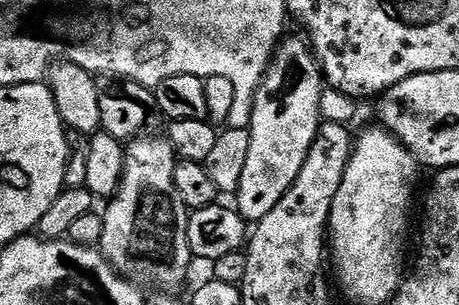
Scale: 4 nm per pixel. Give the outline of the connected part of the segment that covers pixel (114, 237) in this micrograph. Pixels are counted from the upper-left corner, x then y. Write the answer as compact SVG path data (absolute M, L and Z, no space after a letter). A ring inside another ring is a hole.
M152 137L133 139L127 144L120 188L102 211L104 228L98 247L121 275L141 284L157 283L157 288L172 289L168 287L183 285L188 266L194 263L186 237L190 208L182 201L178 185L174 185L176 150L167 138L148 138Z

